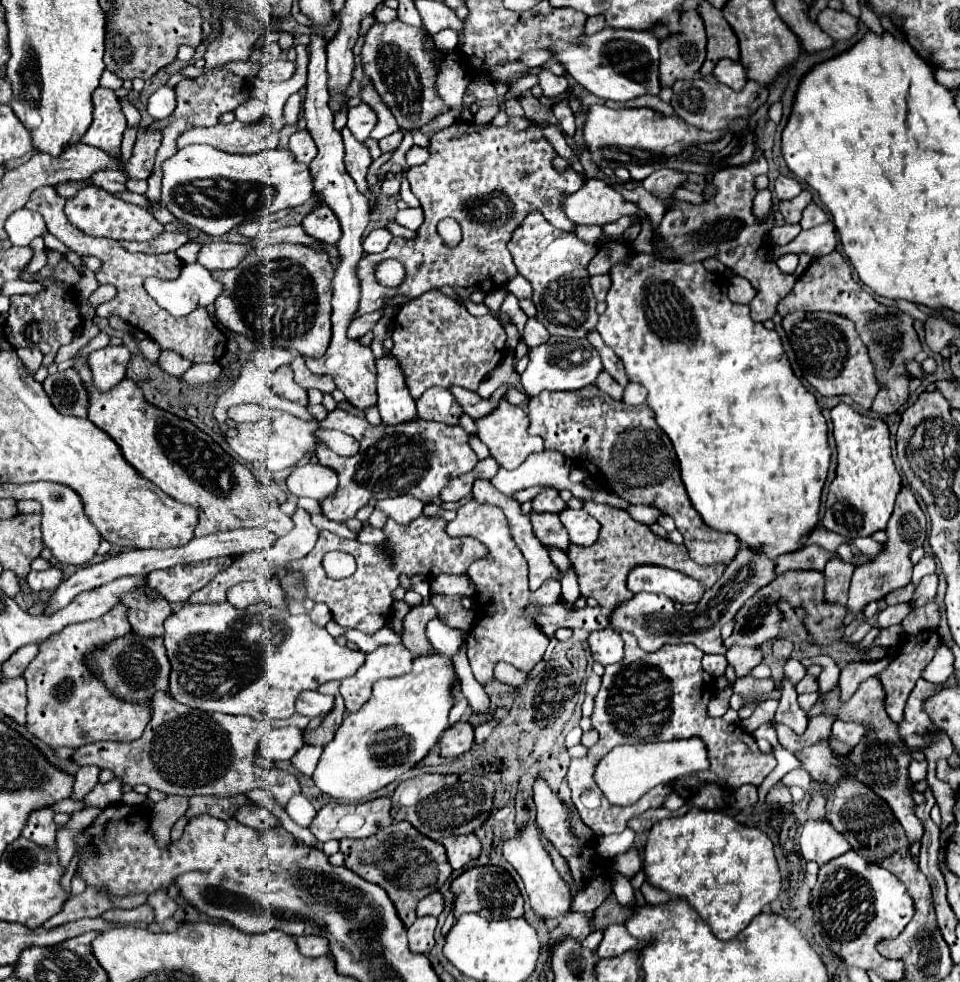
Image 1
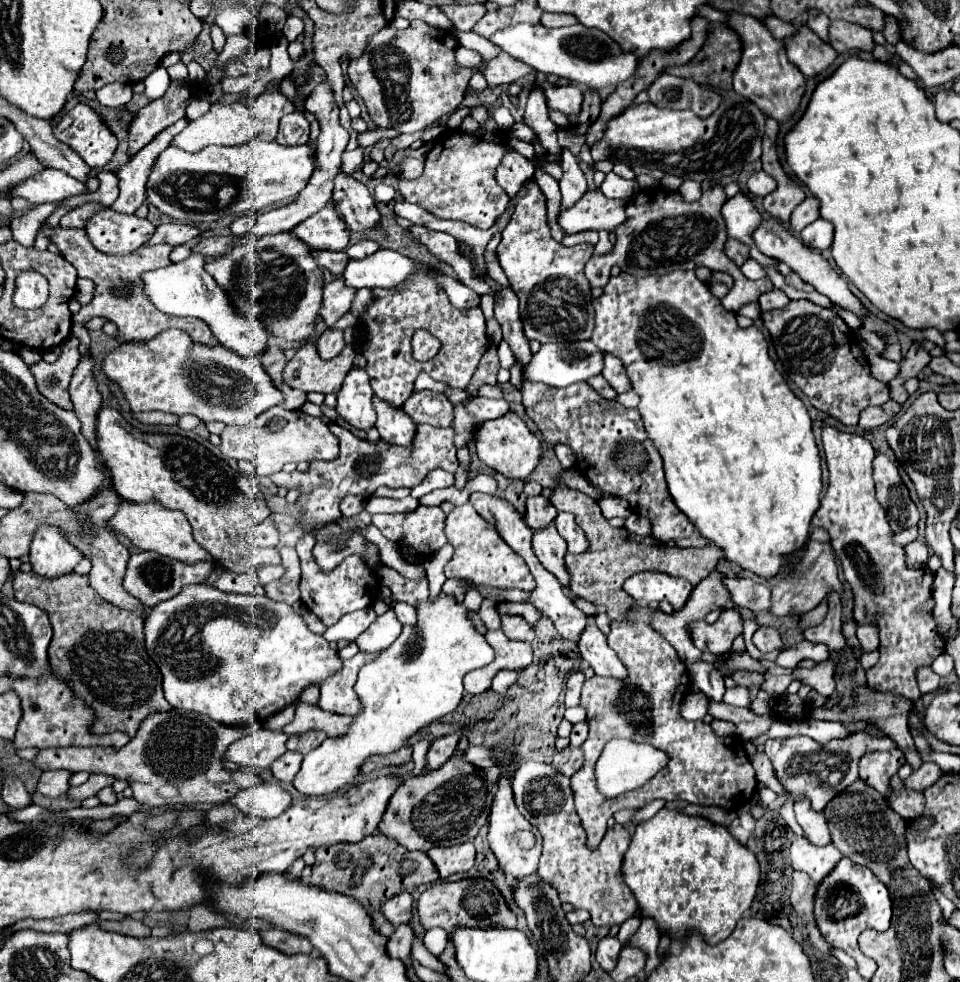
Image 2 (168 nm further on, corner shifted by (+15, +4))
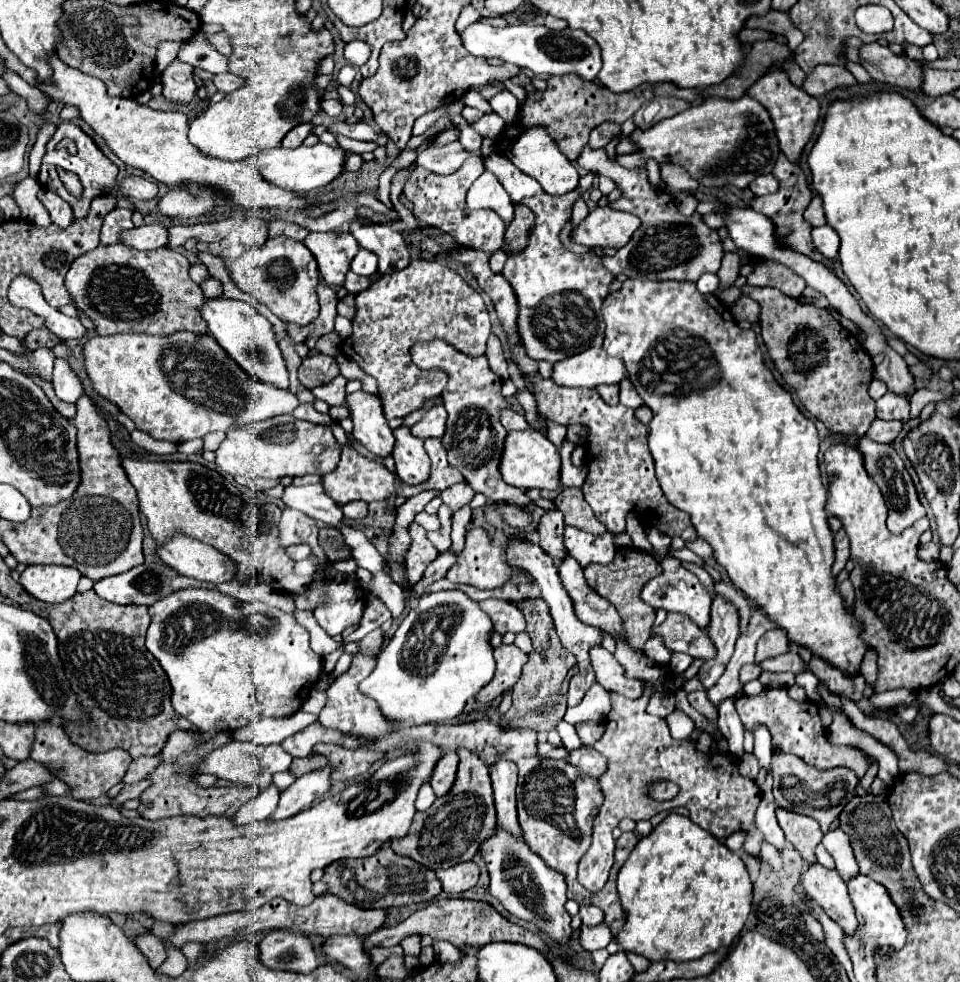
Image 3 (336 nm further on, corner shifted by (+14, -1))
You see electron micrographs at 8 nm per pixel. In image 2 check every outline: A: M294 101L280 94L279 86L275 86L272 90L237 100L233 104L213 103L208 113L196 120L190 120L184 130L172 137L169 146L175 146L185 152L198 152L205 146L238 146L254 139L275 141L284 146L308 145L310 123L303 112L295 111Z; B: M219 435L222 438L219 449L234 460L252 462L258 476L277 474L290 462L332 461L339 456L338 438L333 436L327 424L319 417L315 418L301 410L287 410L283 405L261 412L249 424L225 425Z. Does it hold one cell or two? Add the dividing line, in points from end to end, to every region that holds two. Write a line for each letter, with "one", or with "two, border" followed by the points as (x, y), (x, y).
A: two, border (294, 111), (286, 113), (279, 120), (275, 141)
B: one

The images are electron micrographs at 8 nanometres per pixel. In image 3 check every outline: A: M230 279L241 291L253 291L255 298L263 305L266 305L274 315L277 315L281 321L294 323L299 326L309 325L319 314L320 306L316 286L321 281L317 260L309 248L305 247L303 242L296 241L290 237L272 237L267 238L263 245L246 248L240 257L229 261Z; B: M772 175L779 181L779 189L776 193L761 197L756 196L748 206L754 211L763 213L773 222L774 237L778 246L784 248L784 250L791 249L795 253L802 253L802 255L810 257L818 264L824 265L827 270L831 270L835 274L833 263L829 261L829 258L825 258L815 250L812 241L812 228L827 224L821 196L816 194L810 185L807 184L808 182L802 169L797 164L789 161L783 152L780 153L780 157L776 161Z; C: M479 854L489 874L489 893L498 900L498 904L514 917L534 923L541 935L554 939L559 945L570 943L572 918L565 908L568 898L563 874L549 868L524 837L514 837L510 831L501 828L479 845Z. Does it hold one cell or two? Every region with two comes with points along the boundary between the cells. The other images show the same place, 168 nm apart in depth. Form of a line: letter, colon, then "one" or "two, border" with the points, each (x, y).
A: one
B: two, border (815, 193), (803, 211), (804, 219), (812, 227)
C: one

